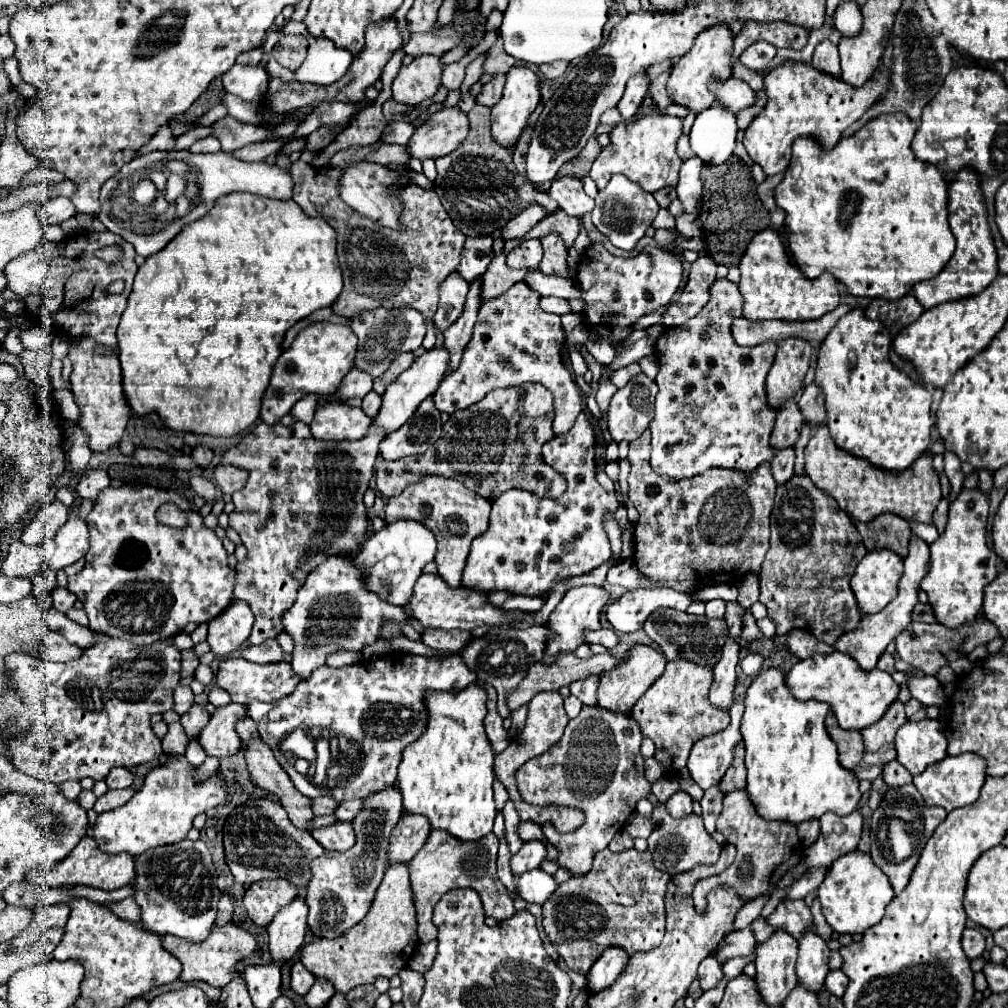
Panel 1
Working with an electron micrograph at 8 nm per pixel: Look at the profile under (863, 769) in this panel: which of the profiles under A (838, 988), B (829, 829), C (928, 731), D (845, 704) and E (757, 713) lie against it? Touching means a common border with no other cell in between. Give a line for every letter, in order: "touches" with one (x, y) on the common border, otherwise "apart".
A: apart
B: apart
C: touches (894, 737)
D: touches (880, 717)
E: touches (854, 775)

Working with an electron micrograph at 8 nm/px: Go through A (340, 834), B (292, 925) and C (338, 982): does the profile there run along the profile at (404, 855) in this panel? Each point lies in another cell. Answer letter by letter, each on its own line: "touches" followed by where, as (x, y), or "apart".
A: apart
B: apart
C: touches (397, 863)

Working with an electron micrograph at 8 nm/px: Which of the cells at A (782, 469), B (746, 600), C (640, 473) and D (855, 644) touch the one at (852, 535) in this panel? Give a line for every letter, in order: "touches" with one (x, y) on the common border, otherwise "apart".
A: touches (786, 481)
B: touches (759, 587)
C: touches (769, 530)
D: touches (848, 630)

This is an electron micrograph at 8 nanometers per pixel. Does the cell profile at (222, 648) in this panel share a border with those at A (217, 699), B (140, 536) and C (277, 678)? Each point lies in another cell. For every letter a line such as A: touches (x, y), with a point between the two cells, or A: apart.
A: apart
B: touches (221, 612)
C: touches (230, 655)

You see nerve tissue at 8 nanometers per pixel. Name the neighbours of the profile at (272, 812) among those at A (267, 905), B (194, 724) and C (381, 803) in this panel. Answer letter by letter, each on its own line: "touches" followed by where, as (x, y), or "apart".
A: touches (276, 878)
B: apart
C: touches (311, 868)

